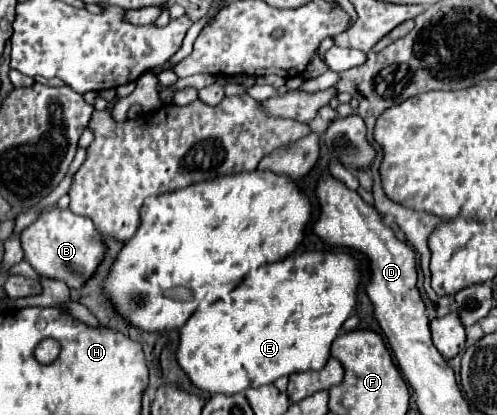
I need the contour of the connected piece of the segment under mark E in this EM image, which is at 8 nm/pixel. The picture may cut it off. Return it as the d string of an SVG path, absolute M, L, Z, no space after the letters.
M342 251L294 253L274 265L250 271L236 289L224 291L218 301L202 305L180 329L176 361L190 383L210 395L234 395L250 387L274 383L278 377L298 371L318 371L330 357L330 345L340 335L342 323L356 303L360 281L358 261Z

